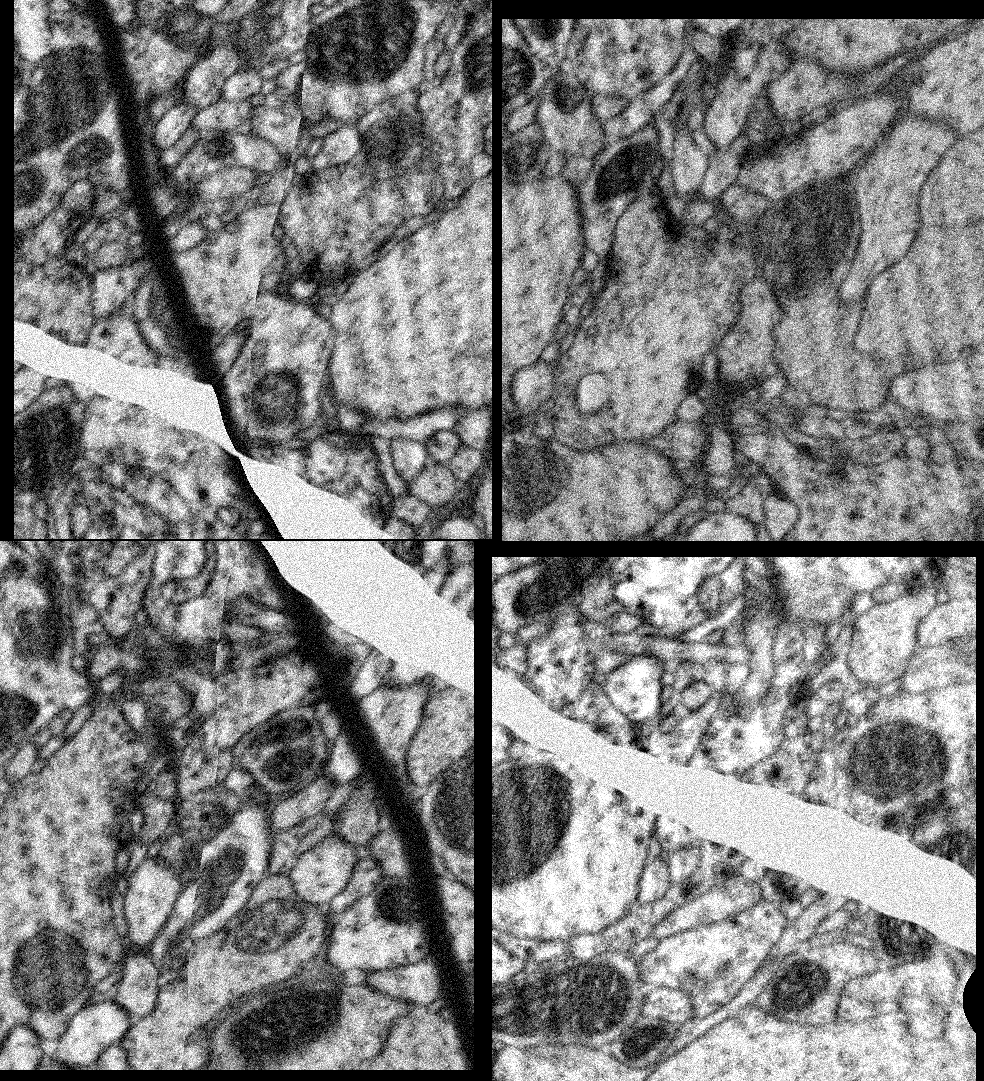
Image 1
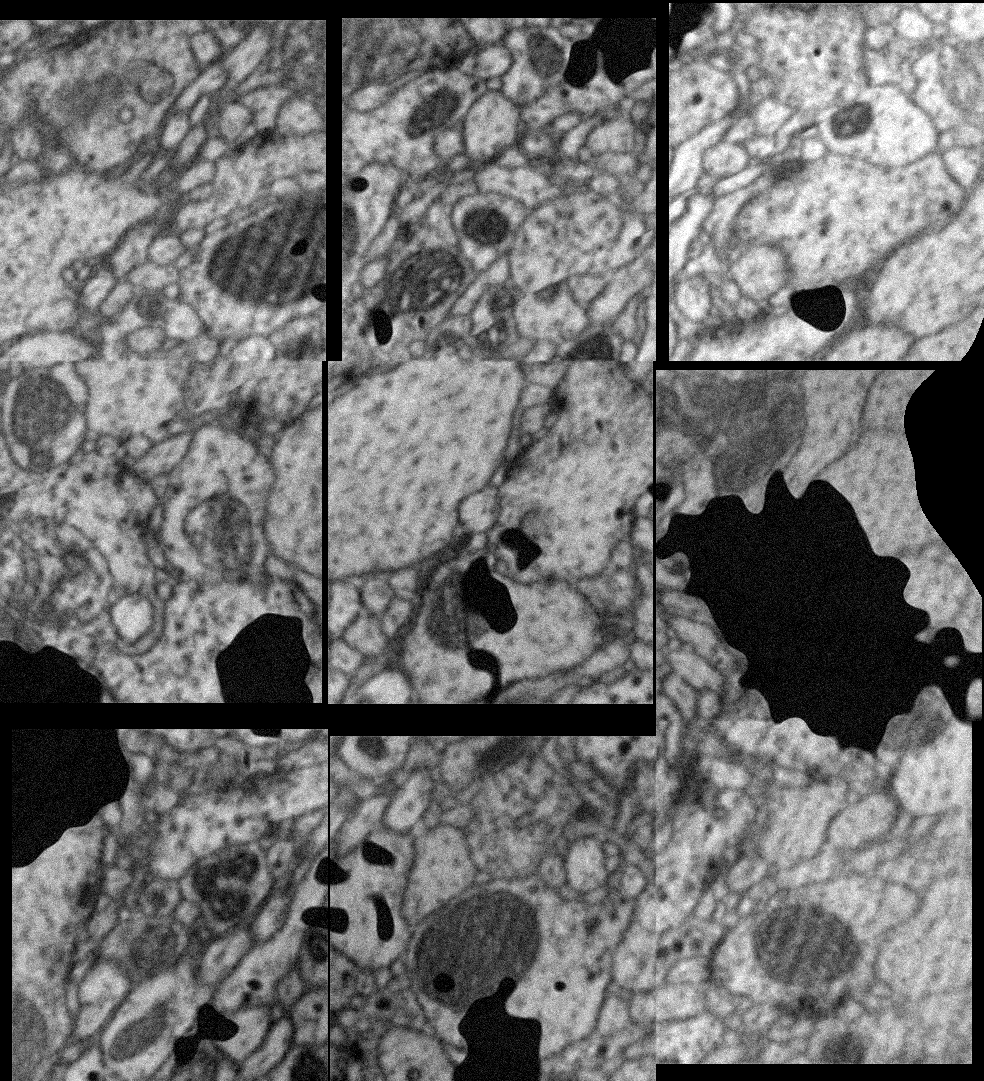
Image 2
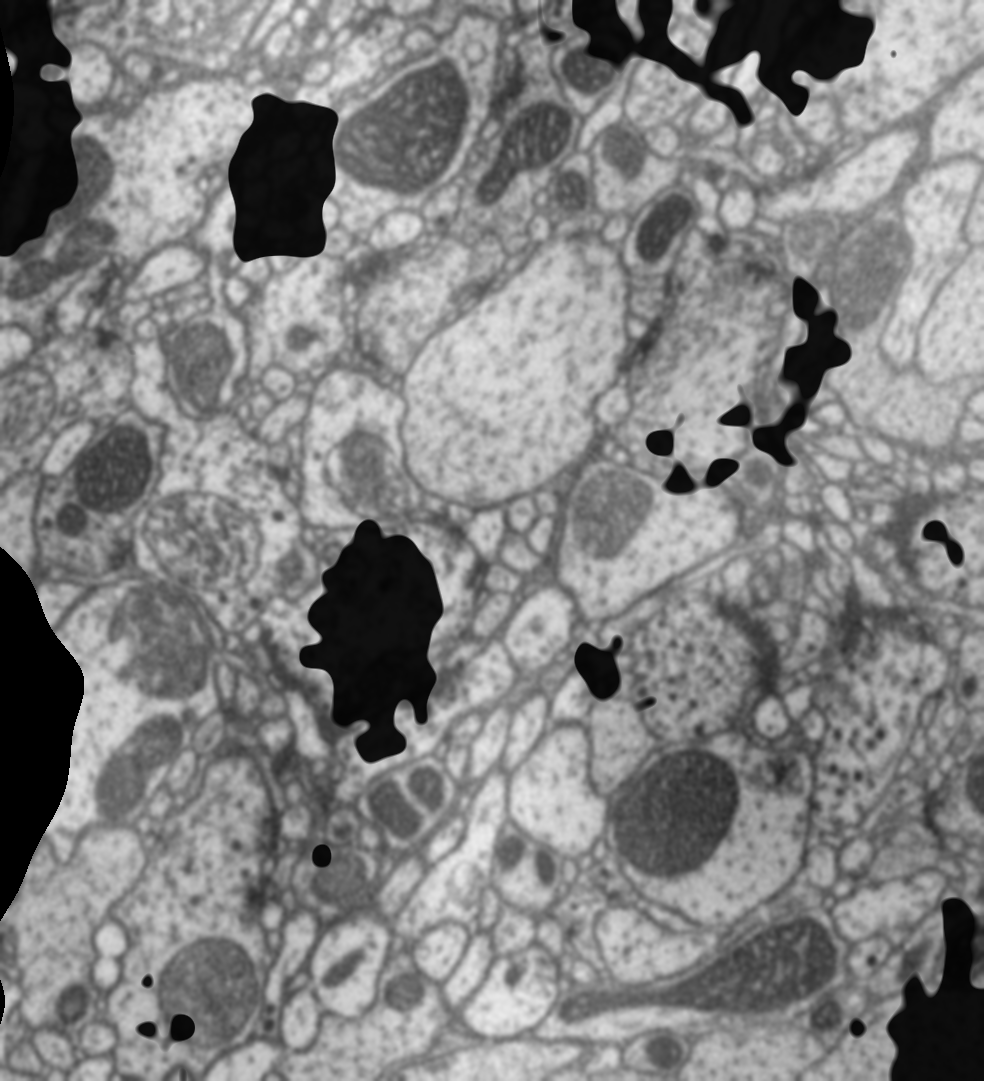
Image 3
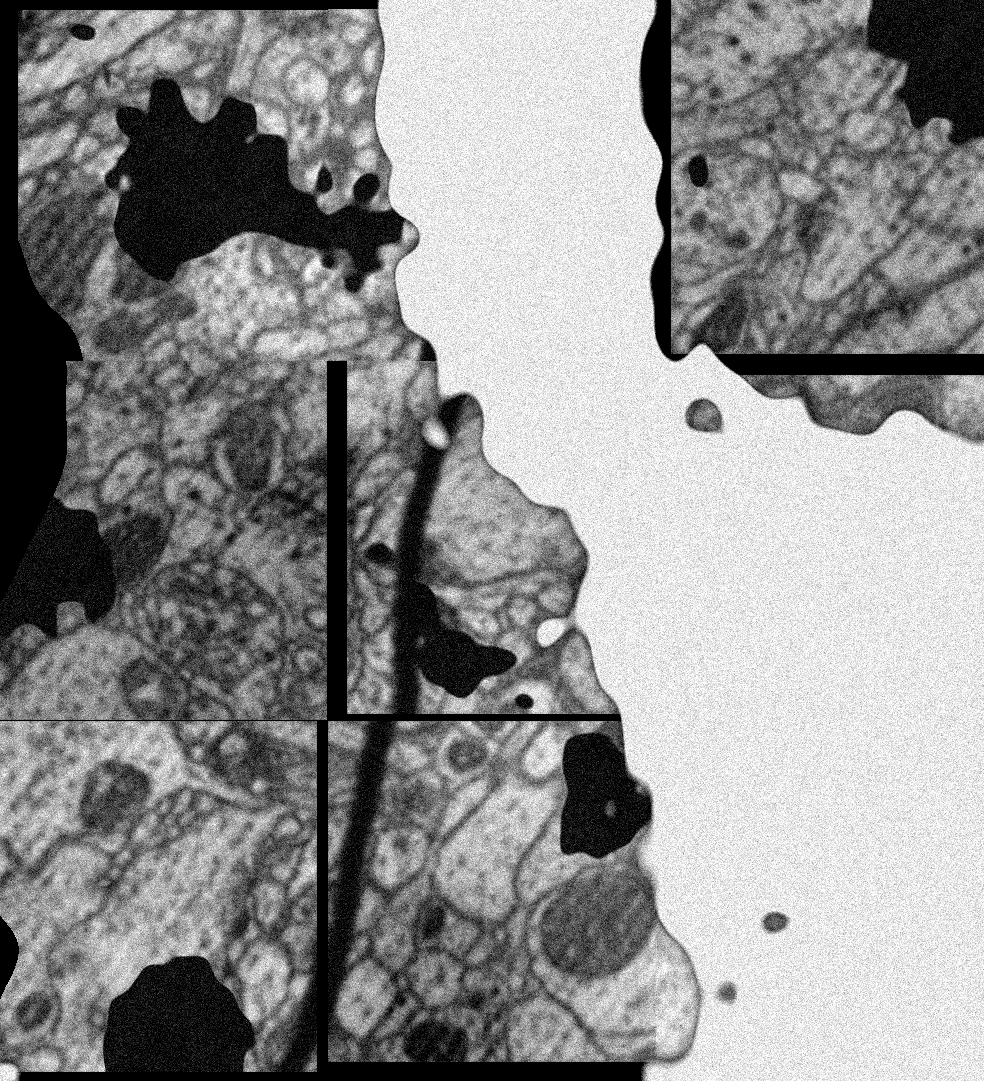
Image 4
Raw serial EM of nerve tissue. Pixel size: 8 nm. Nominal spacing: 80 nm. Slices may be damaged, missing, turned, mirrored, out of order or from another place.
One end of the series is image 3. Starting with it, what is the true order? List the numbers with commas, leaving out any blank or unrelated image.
3, 2, 1, 4

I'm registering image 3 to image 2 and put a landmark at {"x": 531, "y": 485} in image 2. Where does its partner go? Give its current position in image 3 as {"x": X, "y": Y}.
{"x": 661, "y": 375}

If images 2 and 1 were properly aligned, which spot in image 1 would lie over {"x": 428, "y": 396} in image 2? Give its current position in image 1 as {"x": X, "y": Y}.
{"x": 484, "y": 239}

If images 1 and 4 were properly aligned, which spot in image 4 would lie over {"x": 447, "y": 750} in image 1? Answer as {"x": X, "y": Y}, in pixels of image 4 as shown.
{"x": 555, "y": 871}

